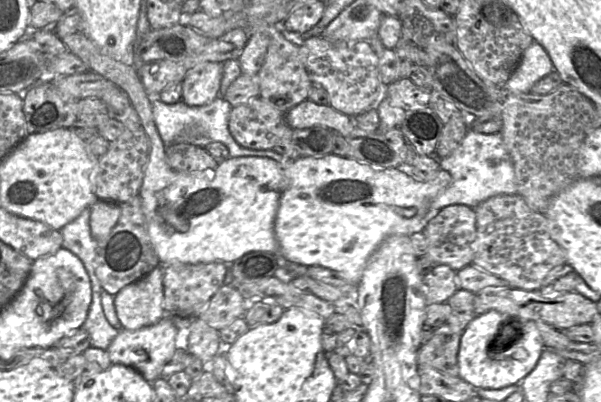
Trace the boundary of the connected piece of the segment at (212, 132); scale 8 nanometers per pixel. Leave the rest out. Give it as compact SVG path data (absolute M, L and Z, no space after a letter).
M151 97L151 104L152 104L152 112L154 117L154 122L156 125L156 128L159 132L159 135L165 144L165 152L166 147L168 145L171 145L175 142L177 142L177 138L181 136L181 134L190 128L197 128L202 132L202 135L209 138L211 141L216 141L224 144L228 151L231 158L237 158L237 157L261 157L261 158L268 158L276 161L277 163L285 163L285 157L281 154L278 154L271 150L252 150L247 149L239 145L235 139L232 137L229 128L228 128L228 120L231 114L231 111L233 109L233 106L226 101L223 97L217 97L215 100L213 100L211 103L203 105L203 106L189 106L183 101L179 101L174 104L166 104L159 100L158 97Z

